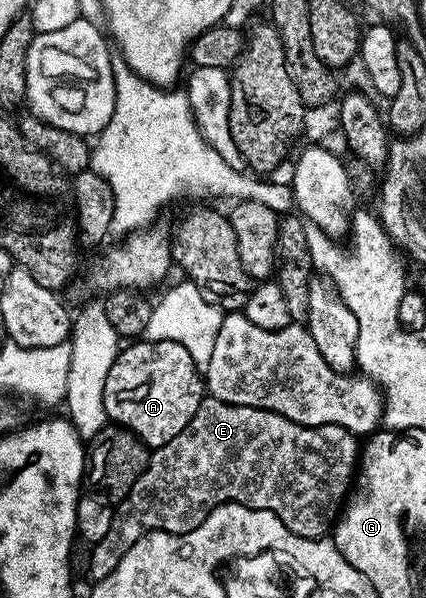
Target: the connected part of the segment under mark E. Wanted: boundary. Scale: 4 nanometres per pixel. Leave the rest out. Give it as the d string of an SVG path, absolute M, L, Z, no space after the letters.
M214 398L204 399L189 426L185 426L177 438L165 442L165 446L154 449L148 455L141 478L133 482L124 500L118 501L113 526L109 526L105 538L90 549L91 561L87 564L87 572L92 576L92 581L105 579L113 574L117 562L121 562L133 542L148 532L164 532L166 516L210 517L218 504L244 504L247 508L269 510L274 516L282 518L283 525L294 536L310 540L326 537L340 515L357 472L361 444L355 440L358 440L356 433L341 426L305 426L273 410L237 406Z

